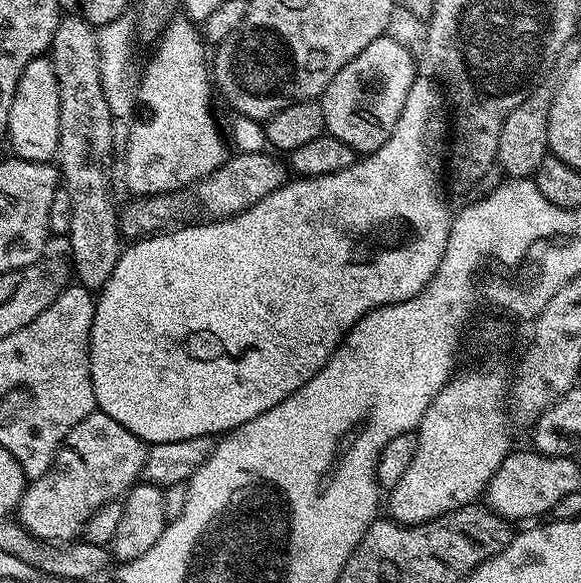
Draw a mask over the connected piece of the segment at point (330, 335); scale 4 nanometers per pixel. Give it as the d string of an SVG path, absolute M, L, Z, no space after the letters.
M422 74L415 75L412 86L408 90L408 99L404 101L404 110L400 110L400 118L396 118L396 126L392 130L388 142L384 142L384 146L380 146L375 152L355 159L352 166L348 166L344 170L328 176L291 179L283 184L281 188L268 194L267 197L262 198L260 202L239 215L231 216L227 219L213 219L211 222L202 222L204 224L196 224L192 228L182 228L183 226L180 226L175 230L163 231L161 234L148 235L145 238L137 239L123 251L112 270L112 278L108 278L108 282L102 287L101 292L97 293L94 305L94 321L92 322L92 330L90 331L90 373L92 374L92 386L94 387L94 402L100 411L112 418L116 418L116 422L120 422L120 426L124 426L124 430L136 434L136 438L140 438L150 446L167 444L168 442L180 442L181 440L200 438L201 436L217 437L219 434L233 432L234 429L240 427L244 422L248 422L252 418L264 414L264 410L272 410L272 406L284 402L284 398L288 398L293 392L300 390L300 386L304 386L304 382L311 380L328 363L330 356L338 349L339 344L342 343L342 339L350 333L351 326L361 316L366 316L369 312L376 310L380 306L404 302L408 298L418 296L420 290L424 290L424 286L428 286L428 282L433 278L440 266L440 258L444 258L444 254L446 253L452 208L450 212L449 206L446 205L446 200L448 201L448 188L444 183L444 169L448 164L448 100L438 81L429 75L426 76L422 76Z

